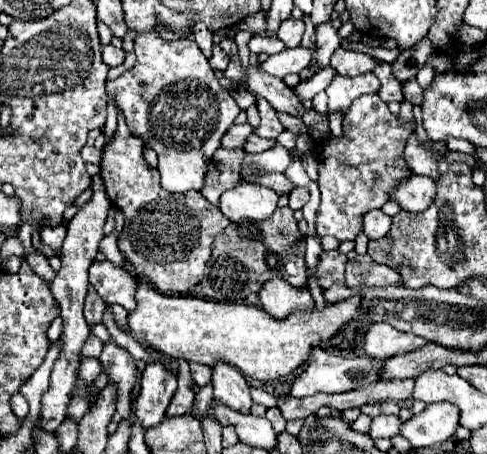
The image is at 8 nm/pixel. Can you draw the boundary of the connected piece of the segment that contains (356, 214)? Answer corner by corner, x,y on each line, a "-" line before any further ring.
364,95
352,103
352,109
344,115
342,127
342,139
328,137
320,145
324,149
324,163
318,169
322,201
316,211
318,235
332,235
338,241
354,239
362,231
362,215
380,209
388,201
390,189
412,175
402,153
416,125
400,125
398,117
388,111
378,95

